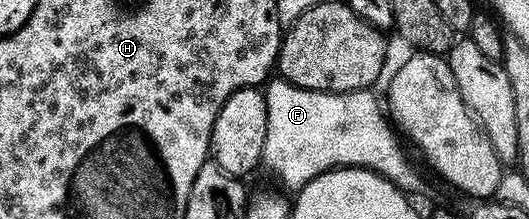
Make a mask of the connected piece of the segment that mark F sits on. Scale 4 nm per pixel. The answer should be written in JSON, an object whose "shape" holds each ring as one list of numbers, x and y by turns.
{"shape":[[281,78,271,79,265,85,264,91,268,106,268,134,264,138,262,164,270,167,291,192,297,192,308,181,315,180,325,172,333,172,335,168,368,168,411,197,425,194,425,178,406,157,406,152,398,141,399,133,397,131,394,133,390,129,391,121,388,116,386,121,377,98,373,96,375,94,373,91,317,92,297,88,295,84]]}

